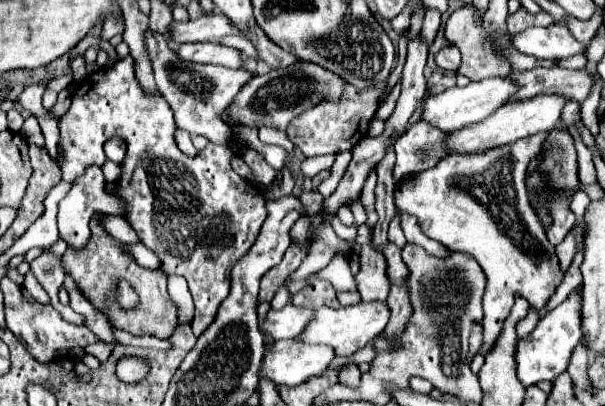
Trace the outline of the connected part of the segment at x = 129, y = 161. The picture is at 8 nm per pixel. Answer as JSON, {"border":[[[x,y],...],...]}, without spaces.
{"border":[[[125,57],[111,67],[103,67],[87,75],[73,91],[71,109],[59,119],[61,143],[63,143],[62,180],[72,182],[82,175],[85,167],[102,166],[106,161],[104,144],[111,137],[121,137],[127,143],[127,153],[121,163],[121,177],[115,181],[115,197],[125,203],[125,219],[139,235],[139,241],[149,247],[161,263],[161,271],[183,275],[189,281],[189,291],[195,303],[195,317],[191,321],[195,337],[199,337],[213,317],[221,301],[229,295],[229,273],[233,265],[247,255],[255,243],[259,229],[267,217],[265,197],[261,197],[259,187],[245,181],[231,169],[233,153],[227,145],[207,143],[195,157],[187,157],[179,151],[173,139],[173,111],[165,99],[157,93],[157,99],[149,99],[141,91],[137,77],[133,75],[133,59]]]}

